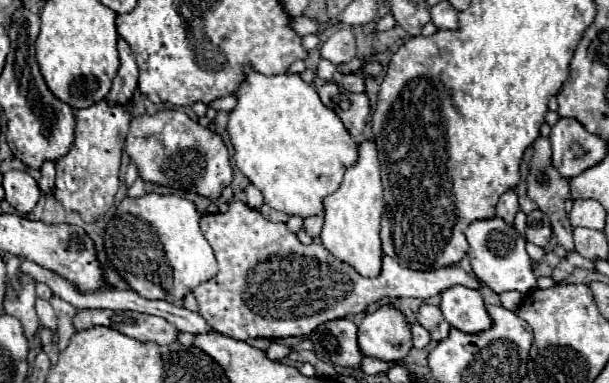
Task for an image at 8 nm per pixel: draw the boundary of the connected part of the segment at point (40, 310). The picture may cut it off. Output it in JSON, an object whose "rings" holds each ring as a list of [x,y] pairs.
{"rings":[[[36,299],[36,313],[38,313],[40,323],[42,323],[44,327],[48,327],[48,329],[52,329],[52,331],[56,329],[56,313],[54,313],[50,301],[46,301],[46,299]]]}

